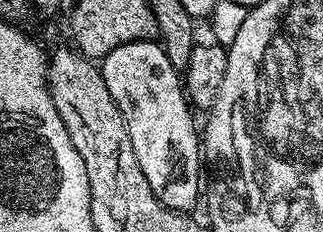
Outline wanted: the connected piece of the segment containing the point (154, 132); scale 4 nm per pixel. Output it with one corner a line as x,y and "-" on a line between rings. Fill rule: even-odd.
153,40
151,42
131,42
130,44
122,44
118,48
114,48
106,55
105,58
99,63
100,75
106,80
106,88
110,88
110,96
114,96
114,104
118,104
118,108
122,112
122,116
124,117
124,123
126,124
126,128
130,132
130,144
134,144
134,156
138,156
138,168
142,168
142,176
146,176
146,184
150,184
150,192
154,192
154,196
161,202
162,204
166,204
166,208
170,208
171,210
183,210
185,212
195,211
196,201
201,201
202,198
202,186
200,190
200,166
202,170
202,138
198,133
198,126
196,130
196,122
192,119
192,114
194,115
193,107
190,105
188,96
185,93
184,83
182,81
181,71
178,71
174,68
174,64
170,64
170,60
166,56
166,52
164,51
163,45
159,41

